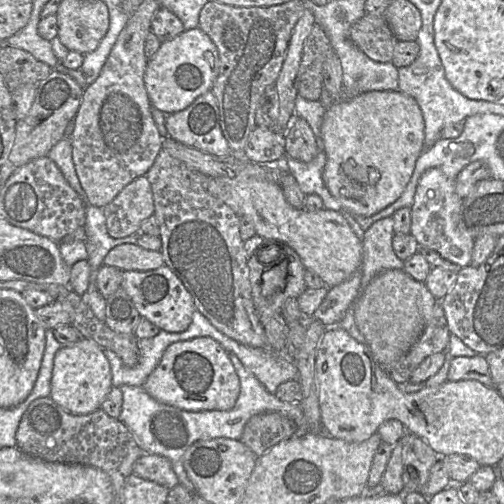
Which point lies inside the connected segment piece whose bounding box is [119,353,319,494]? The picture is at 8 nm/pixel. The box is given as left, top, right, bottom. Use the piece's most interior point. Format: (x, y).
(160, 429)

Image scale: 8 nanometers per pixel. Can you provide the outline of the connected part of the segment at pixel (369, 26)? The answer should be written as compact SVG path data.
M365 14L351 26L349 36L370 59L380 63L392 61L398 40L384 16Z

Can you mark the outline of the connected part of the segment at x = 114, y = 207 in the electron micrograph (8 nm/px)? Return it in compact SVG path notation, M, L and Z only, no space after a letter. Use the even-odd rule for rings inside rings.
M146 176L129 183L103 208L108 234L115 239L140 233L142 223L154 215L153 192Z

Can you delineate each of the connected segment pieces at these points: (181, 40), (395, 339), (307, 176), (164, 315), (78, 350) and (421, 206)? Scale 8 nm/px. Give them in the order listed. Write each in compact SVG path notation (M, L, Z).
M199 27L184 30L176 37L162 42L157 52L147 61L144 83L152 107L163 113L172 114L187 108L198 96L211 90L219 70L218 50Z
M404 269L384 270L361 290L353 304L354 319L358 330L365 338L365 344L369 347L378 365L393 363L408 352L422 334L436 302L437 299L431 294L425 283L415 280Z
M318 151L317 155L308 163L297 161L291 157L287 159L289 172L295 177L300 190L306 194L318 195L324 208L342 211L341 204L332 196L323 181L323 170L326 164L326 154Z
M163 265L150 271L124 271L121 287L130 296L141 317L161 330L179 333L190 326L196 310L192 296L168 266Z
M81 338L76 344L62 346L56 353L50 397L64 410L74 415L87 415L101 409L112 387L110 364L104 349L95 341Z
M439 168L426 170L419 179L411 206L410 234L419 245L438 252L460 267L467 267L471 265L475 239L459 228L461 202L455 191L455 179L447 177Z

